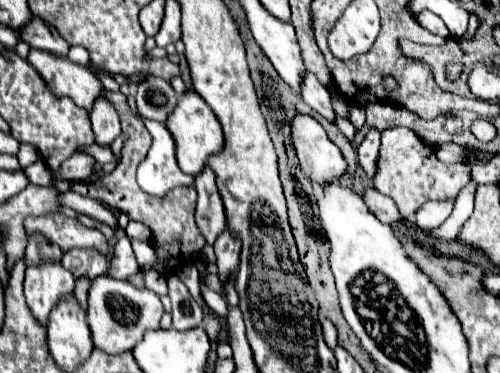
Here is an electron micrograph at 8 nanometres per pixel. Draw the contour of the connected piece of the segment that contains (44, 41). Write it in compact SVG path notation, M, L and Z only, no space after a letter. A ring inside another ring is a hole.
M32 17L32 23L28 23L28 27L24 31L20 31L20 35L30 47L48 51L58 57L66 57L70 51L70 45L64 43L64 39L60 39L60 35L56 35L46 23L40 23L40 19L36 19L36 17Z

